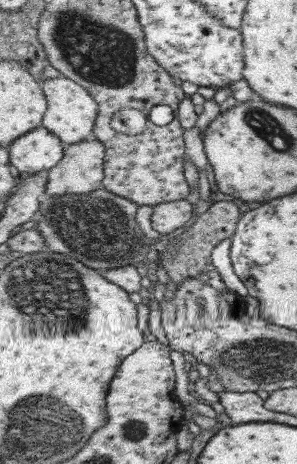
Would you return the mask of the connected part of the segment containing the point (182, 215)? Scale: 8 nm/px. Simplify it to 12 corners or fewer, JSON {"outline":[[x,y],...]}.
{"outline":[[186,199],[158,204],[153,228],[167,239],[193,216]]}

